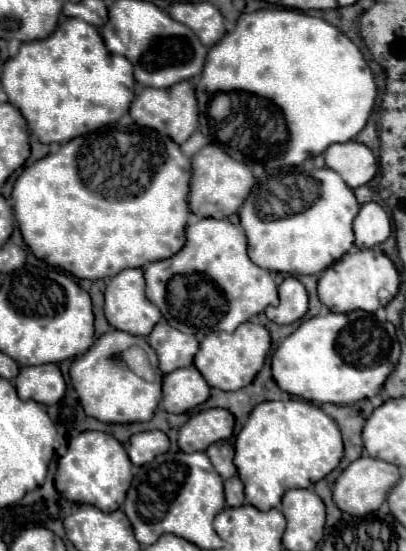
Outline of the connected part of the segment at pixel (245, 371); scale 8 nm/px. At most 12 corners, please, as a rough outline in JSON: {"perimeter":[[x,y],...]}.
{"perimeter":[[269,330],[207,334],[195,354],[209,386],[239,390],[261,370]]}

